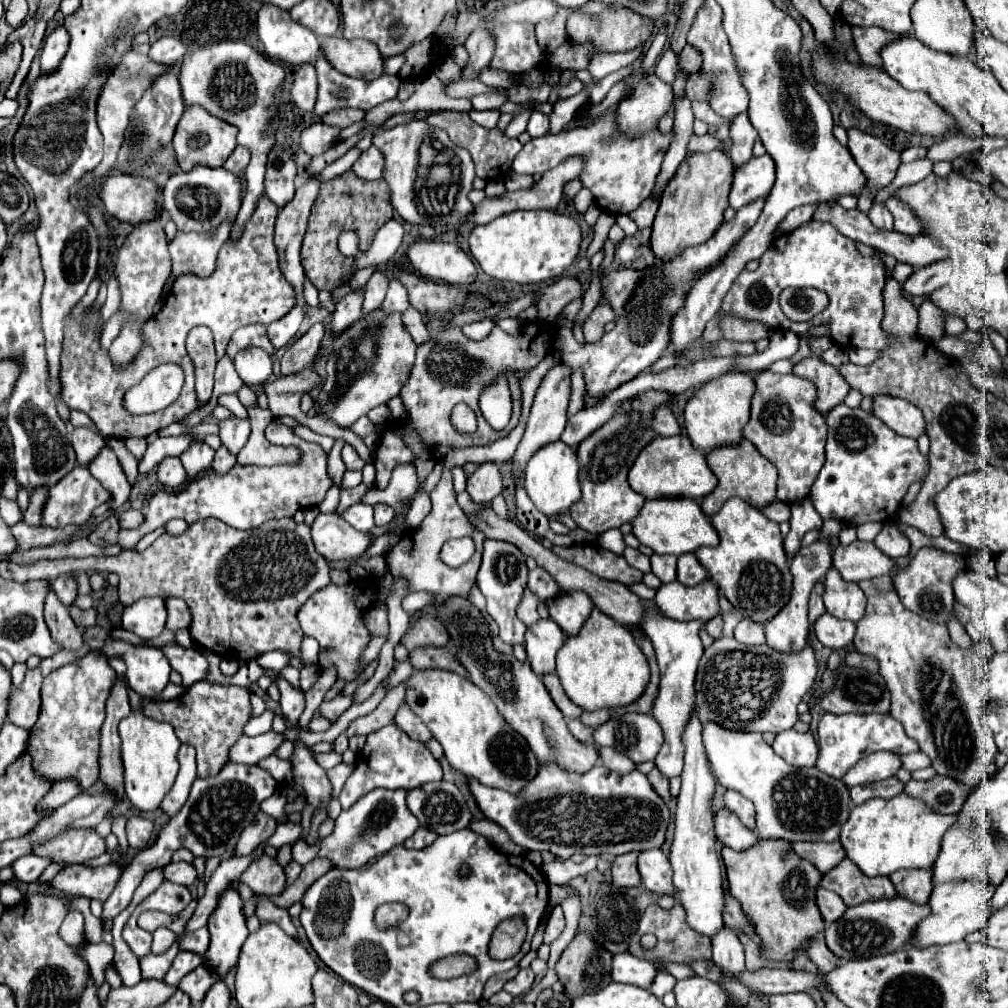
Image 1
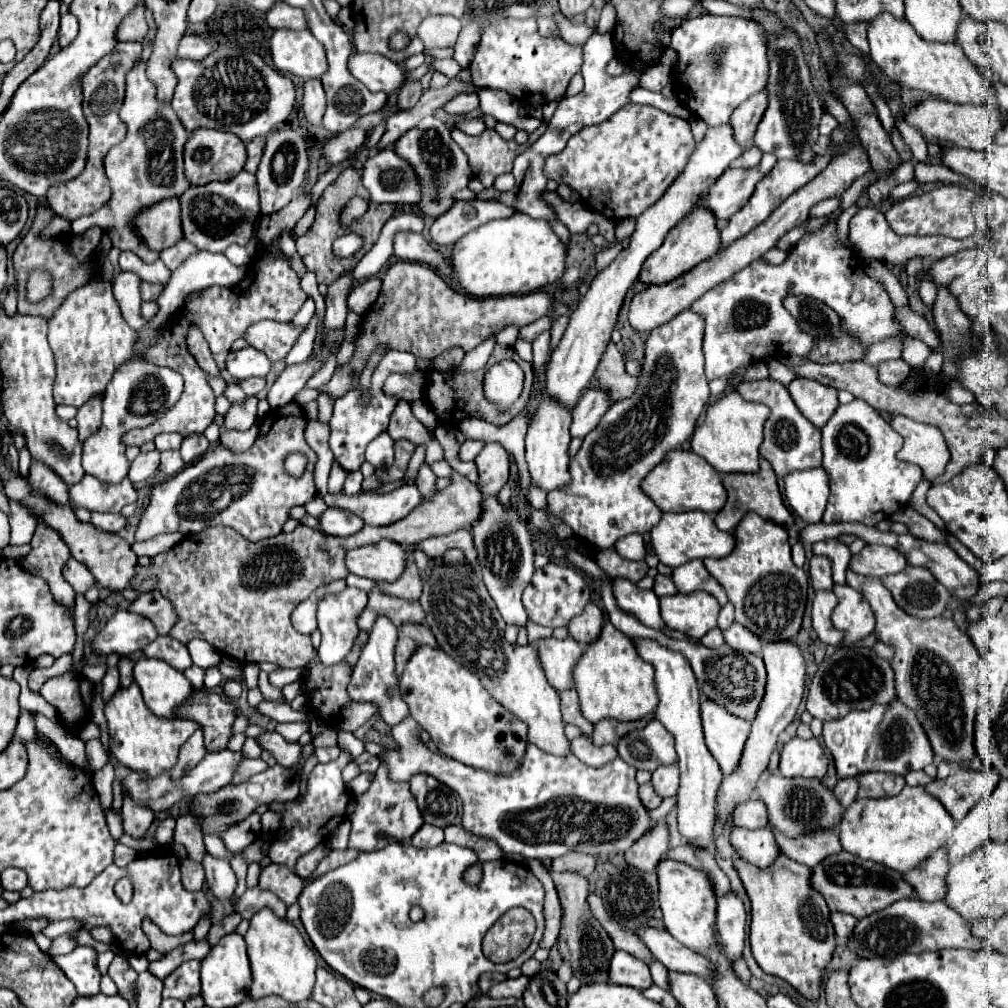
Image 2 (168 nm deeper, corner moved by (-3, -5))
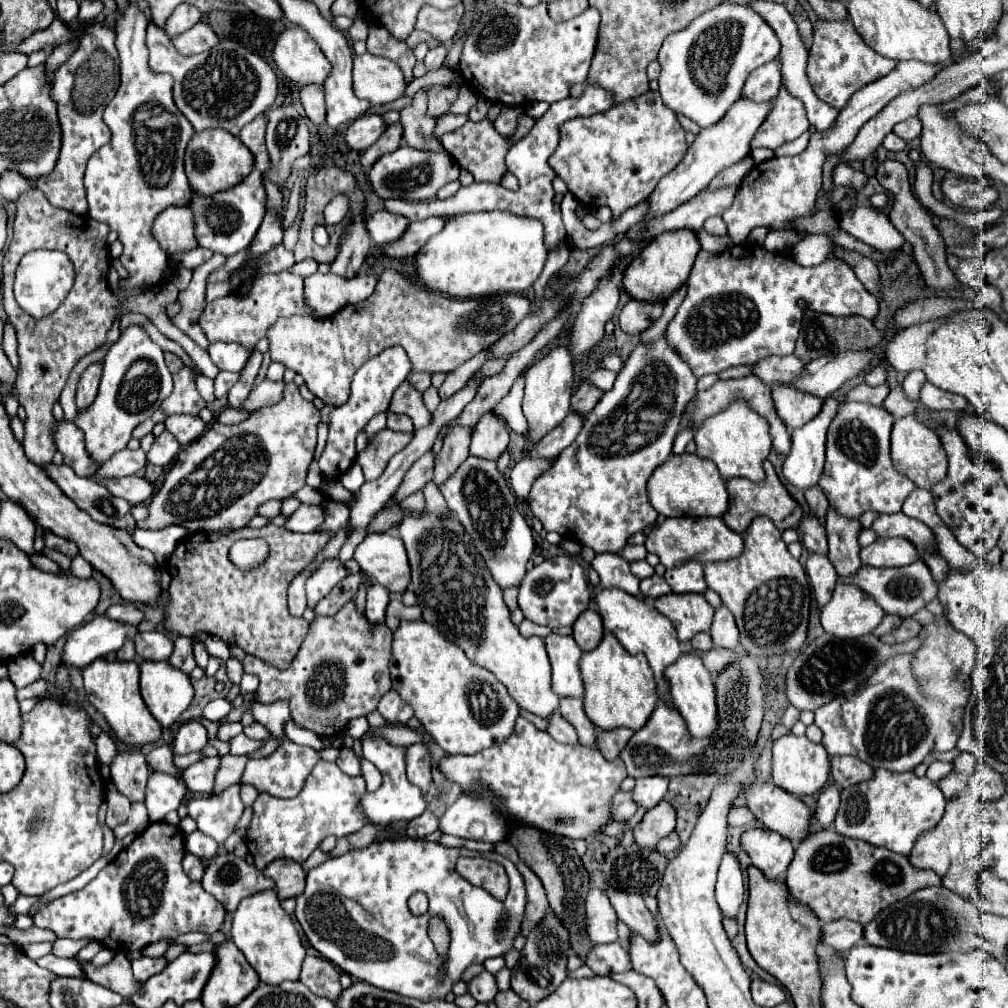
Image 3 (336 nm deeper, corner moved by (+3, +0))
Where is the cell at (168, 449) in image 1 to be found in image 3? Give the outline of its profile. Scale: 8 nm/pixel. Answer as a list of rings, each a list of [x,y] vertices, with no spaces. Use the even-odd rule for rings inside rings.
[[[122,449],[118,453],[114,453],[90,479],[100,483],[102,479],[122,479],[128,475],[136,475],[146,467],[146,453],[142,449],[138,451],[130,451],[130,449]]]

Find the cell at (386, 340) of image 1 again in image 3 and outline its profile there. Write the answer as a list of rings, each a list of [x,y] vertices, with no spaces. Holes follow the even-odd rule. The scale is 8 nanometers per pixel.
[[[412,373],[408,377],[408,381],[418,389],[418,391],[426,391],[432,385],[432,373]]]

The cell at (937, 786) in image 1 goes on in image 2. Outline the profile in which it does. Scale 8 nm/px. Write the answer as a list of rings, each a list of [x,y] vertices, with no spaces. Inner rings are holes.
[[[956,770],[956,774],[950,774],[944,780],[932,780],[924,790],[942,802],[954,822],[960,822],[974,804],[994,790],[998,778],[1000,774],[994,770]]]

